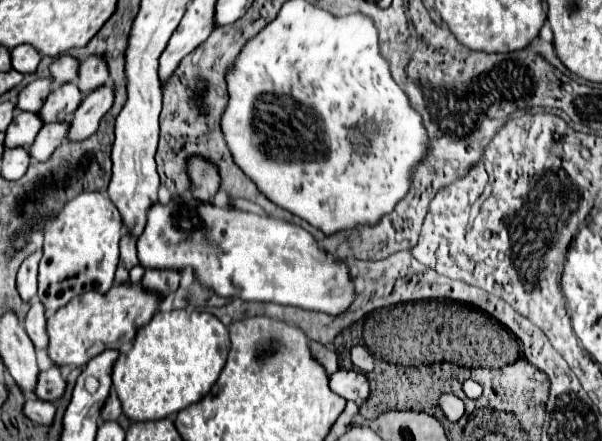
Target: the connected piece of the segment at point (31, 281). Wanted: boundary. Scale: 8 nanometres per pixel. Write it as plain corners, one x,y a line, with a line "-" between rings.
34,251
30,257
24,259
24,263
20,265
18,269
18,279
16,279
16,285
18,285
18,293
24,301
30,301
34,295
36,295
36,289
38,289
38,263
42,259
42,251

